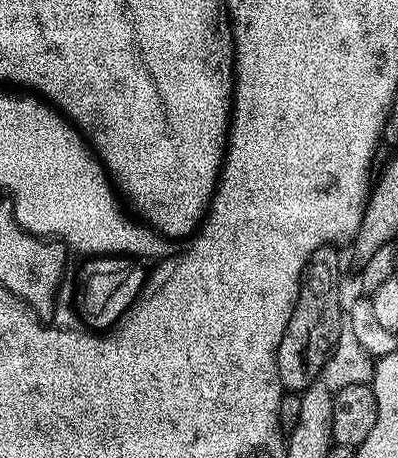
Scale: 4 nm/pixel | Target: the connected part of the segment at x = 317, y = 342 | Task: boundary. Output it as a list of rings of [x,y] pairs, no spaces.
[[[331,243],[323,244],[306,262],[300,275],[300,289],[294,306],[294,314],[290,314],[290,322],[286,326],[286,334],[282,334],[282,342],[276,351],[276,365],[280,375],[280,383],[287,391],[301,393],[310,387],[323,373],[324,364],[332,355],[338,342],[338,334],[342,327],[342,308],[340,312],[340,252],[339,247]]]

